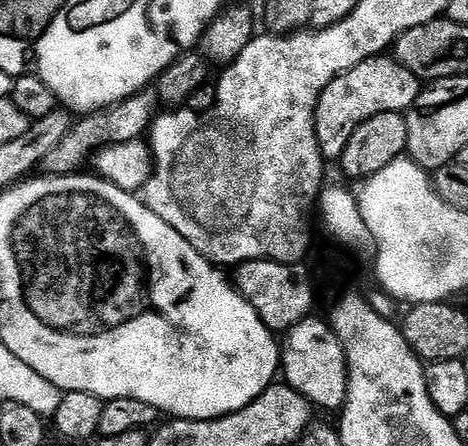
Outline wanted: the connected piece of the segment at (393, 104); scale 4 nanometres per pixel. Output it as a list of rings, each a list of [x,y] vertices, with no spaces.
[[[380,54],[353,66],[353,70],[343,72],[321,94],[315,107],[315,133],[324,161],[335,162],[345,150],[345,142],[373,114],[386,112],[406,113],[419,97],[421,81],[398,60],[387,54]]]

